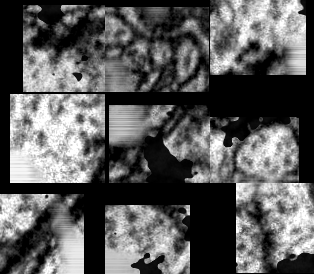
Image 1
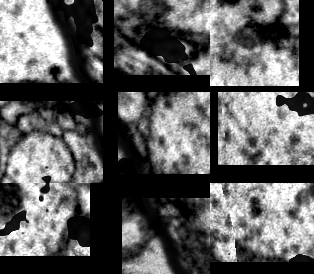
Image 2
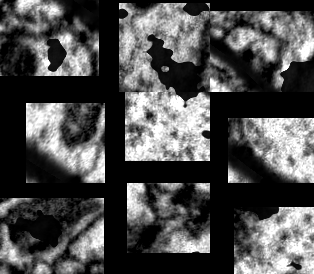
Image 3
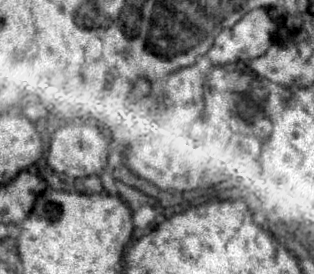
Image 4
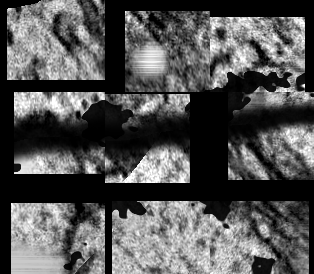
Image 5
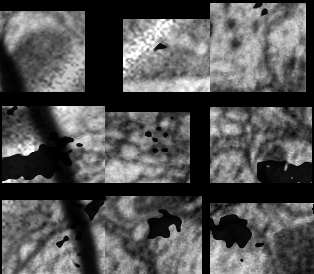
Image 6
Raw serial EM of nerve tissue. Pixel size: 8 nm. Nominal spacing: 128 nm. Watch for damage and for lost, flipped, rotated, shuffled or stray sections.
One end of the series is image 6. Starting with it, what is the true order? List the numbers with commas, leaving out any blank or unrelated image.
6, 5, 4, 3, 1, 2

